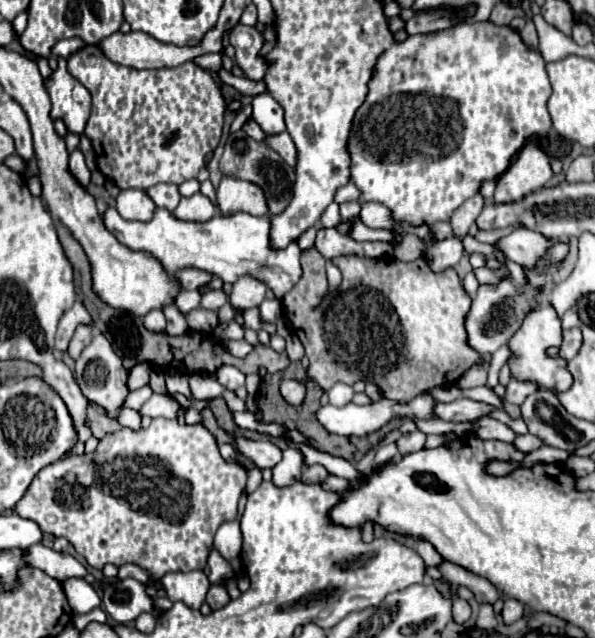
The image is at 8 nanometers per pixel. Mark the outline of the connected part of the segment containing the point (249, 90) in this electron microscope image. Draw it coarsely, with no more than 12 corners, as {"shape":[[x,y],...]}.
{"shape":[[226,70],[220,78],[234,86],[242,96],[258,96],[266,92],[266,84],[258,80],[234,78]]}

